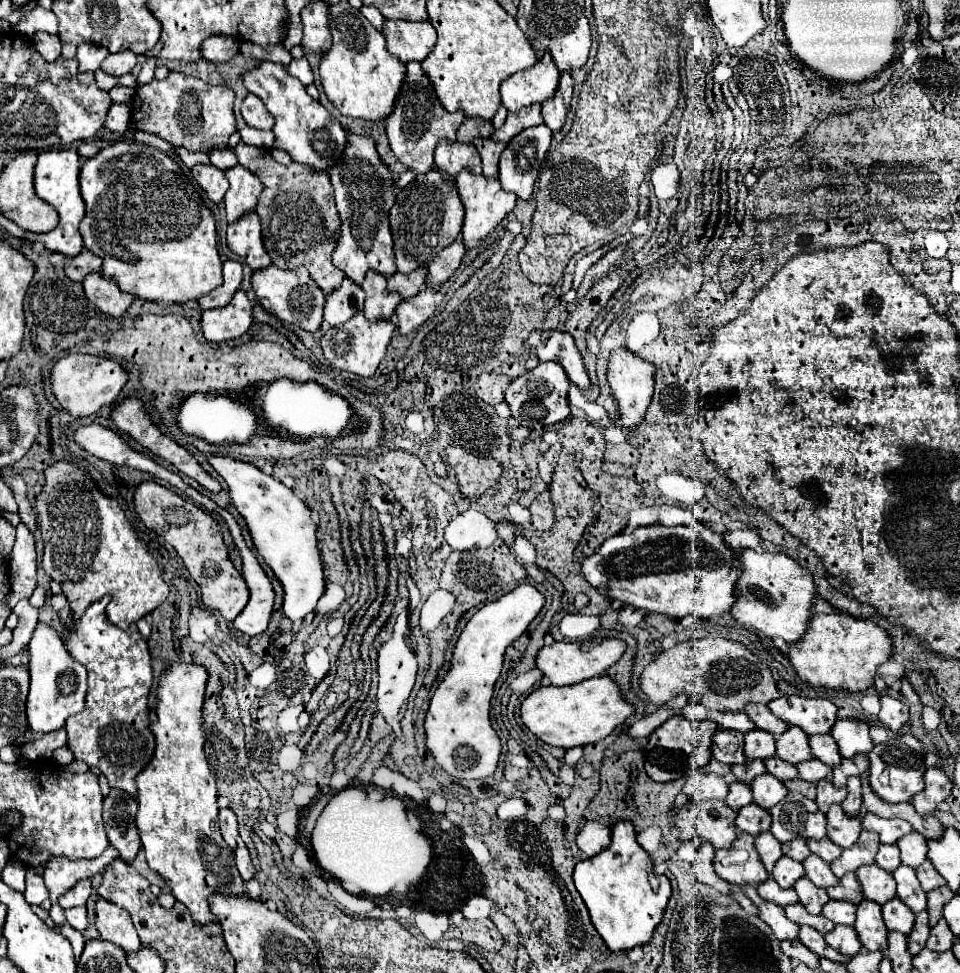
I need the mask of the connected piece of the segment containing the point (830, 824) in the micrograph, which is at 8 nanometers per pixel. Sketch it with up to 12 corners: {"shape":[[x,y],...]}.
{"shape":[[839,804],[827,812],[827,838],[841,848],[855,844],[861,816]]}

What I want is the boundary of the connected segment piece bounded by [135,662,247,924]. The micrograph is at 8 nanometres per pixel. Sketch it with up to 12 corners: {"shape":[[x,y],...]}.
{"shape":[[171,662],[137,782],[147,864],[197,924],[243,894],[203,746],[207,670]]}

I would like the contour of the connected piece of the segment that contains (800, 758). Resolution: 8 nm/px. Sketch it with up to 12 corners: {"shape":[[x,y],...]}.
{"shape":[[791,726],[777,738],[777,756],[789,764],[813,758],[807,734]]}

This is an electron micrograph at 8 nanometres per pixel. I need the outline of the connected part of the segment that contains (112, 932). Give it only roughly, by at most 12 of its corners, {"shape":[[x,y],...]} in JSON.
{"shape":[[97,900],[95,926],[101,938],[125,952],[141,946],[129,912]]}

